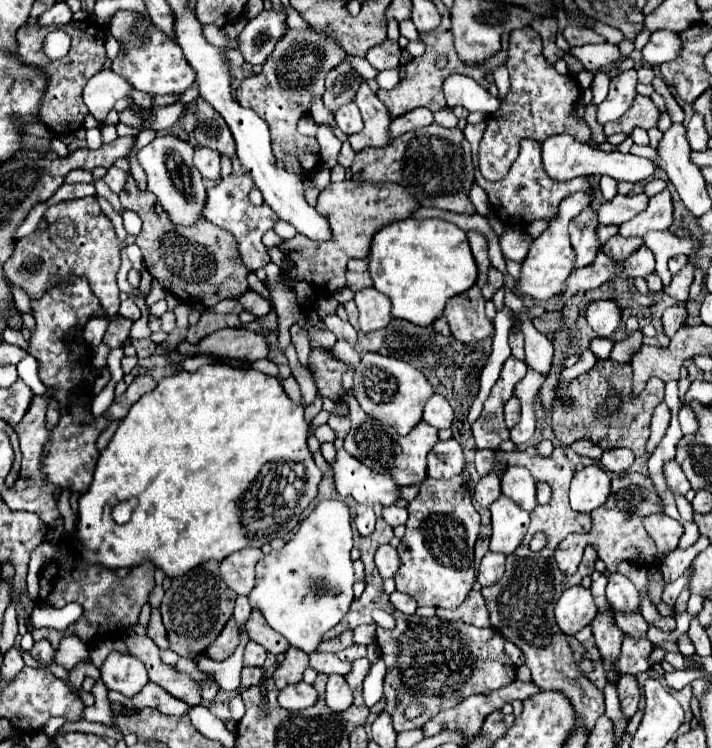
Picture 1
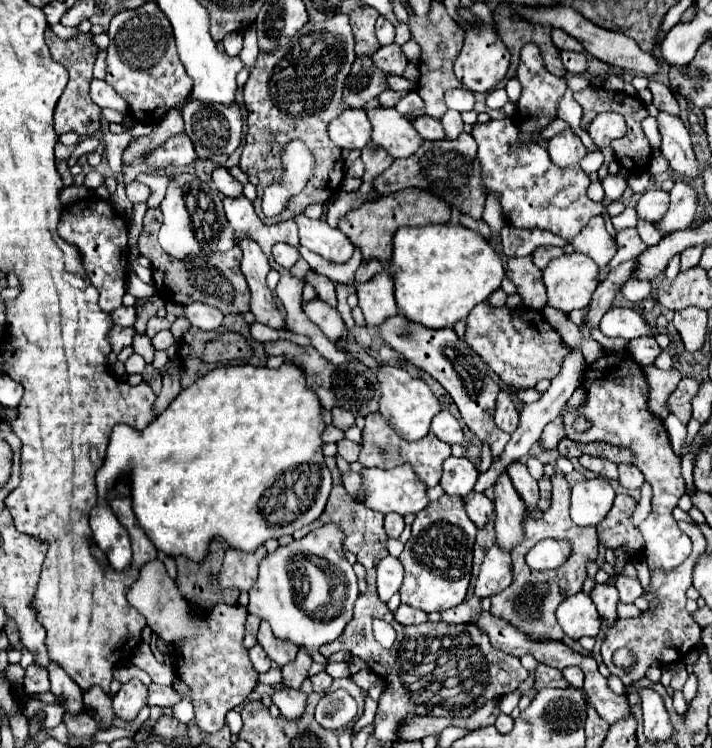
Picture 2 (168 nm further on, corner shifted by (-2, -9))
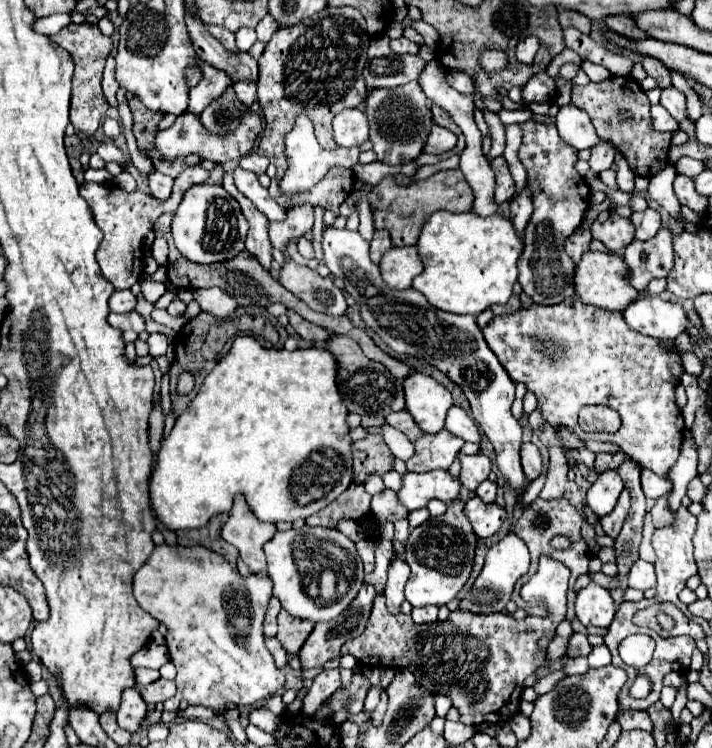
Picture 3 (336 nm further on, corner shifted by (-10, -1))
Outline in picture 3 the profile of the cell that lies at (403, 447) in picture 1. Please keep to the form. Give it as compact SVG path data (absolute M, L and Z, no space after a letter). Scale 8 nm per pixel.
M406 410L390 412L386 416L386 422L390 426L394 426L396 430L400 430L402 434L406 434L406 438L414 444L416 452L410 460L406 460L406 468L410 472L450 468L450 464L454 462L456 454L460 452L460 448L464 444L462 438L450 434L446 428L436 434L428 434L428 432L420 430Z

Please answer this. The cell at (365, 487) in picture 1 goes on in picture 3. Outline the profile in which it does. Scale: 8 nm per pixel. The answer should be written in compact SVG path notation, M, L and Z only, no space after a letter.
M446 470L430 472L406 472L402 474L402 488L398 490L398 500L406 510L418 510L428 504L430 498L442 502L452 502L460 498L462 484L458 478L452 478Z

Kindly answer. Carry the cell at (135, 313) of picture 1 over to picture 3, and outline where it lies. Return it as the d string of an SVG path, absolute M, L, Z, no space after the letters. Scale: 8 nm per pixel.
M116 290L110 296L110 310L124 314L124 312L132 312L136 308L136 296L130 290Z

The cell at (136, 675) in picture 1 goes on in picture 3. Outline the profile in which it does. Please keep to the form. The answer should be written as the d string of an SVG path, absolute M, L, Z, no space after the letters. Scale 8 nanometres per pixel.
M136 686L126 688L122 692L122 704L118 708L118 724L128 732L138 732L142 718L146 716L146 702L142 702L142 696Z

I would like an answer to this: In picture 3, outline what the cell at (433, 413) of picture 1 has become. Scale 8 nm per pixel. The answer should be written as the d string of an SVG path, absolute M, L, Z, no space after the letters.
M452 406L452 408L448 410L446 428L448 428L454 436L460 436L460 438L466 440L466 442L480 442L480 432L478 432L476 422L474 422L460 406Z

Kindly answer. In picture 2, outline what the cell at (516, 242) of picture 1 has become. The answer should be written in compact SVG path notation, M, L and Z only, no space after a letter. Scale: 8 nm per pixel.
M540 246L540 248L536 248L534 250L534 264L540 268L540 270L544 270L544 266L548 266L548 262L550 260L554 260L554 258L558 258L558 256L562 256L564 254L564 248L554 248L554 246Z

